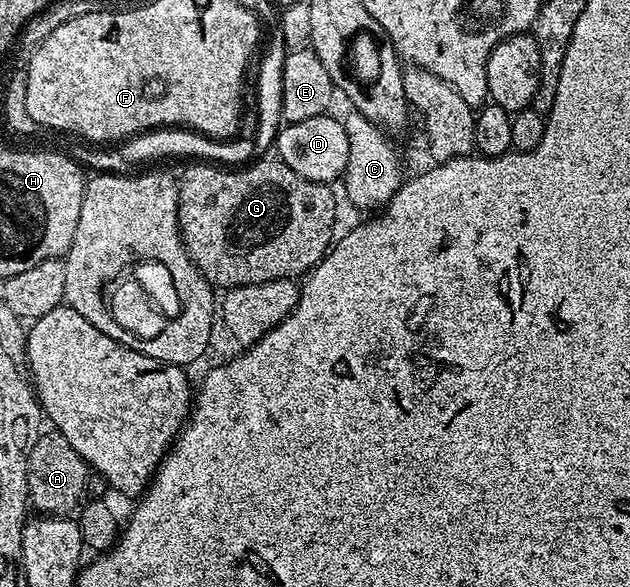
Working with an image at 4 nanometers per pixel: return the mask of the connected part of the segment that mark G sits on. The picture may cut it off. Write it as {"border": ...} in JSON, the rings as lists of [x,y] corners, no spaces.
{"border":[[[279,158],[268,159],[257,159],[257,164],[252,162],[235,170],[196,162],[192,164],[193,168],[185,170],[184,177],[179,177],[180,236],[200,273],[217,289],[303,277],[328,255],[334,243],[332,227],[336,224],[336,196],[333,189],[294,174],[294,170]]]}

